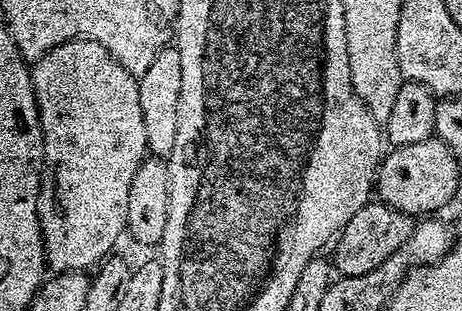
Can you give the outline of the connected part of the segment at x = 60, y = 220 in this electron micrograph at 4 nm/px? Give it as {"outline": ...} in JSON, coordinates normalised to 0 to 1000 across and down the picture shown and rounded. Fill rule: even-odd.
{"outline":[[[160,122],[80,190],[65,232],[65,260],[82,325],[104,624],[108,611],[108,650],[80,653],[100,849],[117,875],[186,875],[193,855],[210,859],[223,839],[219,830],[253,785],[255,762],[268,752],[286,566],[294,566],[294,540],[303,540],[320,495],[299,251],[277,235],[208,129]]]}

